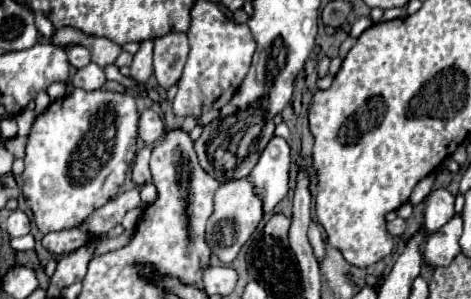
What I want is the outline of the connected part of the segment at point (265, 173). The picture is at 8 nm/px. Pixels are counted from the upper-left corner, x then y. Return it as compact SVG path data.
M274 135L250 173L256 191L264 199L266 213L270 213L286 197L288 169L290 169L290 147L286 139Z

